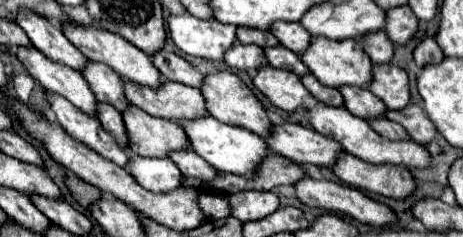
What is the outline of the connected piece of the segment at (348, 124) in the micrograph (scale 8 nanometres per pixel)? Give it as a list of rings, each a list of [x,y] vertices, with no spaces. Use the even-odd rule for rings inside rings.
[[[318,103],[314,109],[308,111],[308,115],[310,115],[312,127],[318,133],[322,133],[322,135],[338,141],[350,155],[354,155],[358,159],[364,159],[364,161],[376,163],[376,165],[384,165],[384,163],[402,165],[406,169],[428,169],[432,165],[432,155],[430,155],[430,151],[424,145],[420,145],[416,141],[396,141],[396,143],[388,141],[388,139],[380,137],[370,127],[370,123],[366,119],[360,119],[360,117],[352,115],[344,107],[328,107],[328,105],[324,107],[324,105]]]

